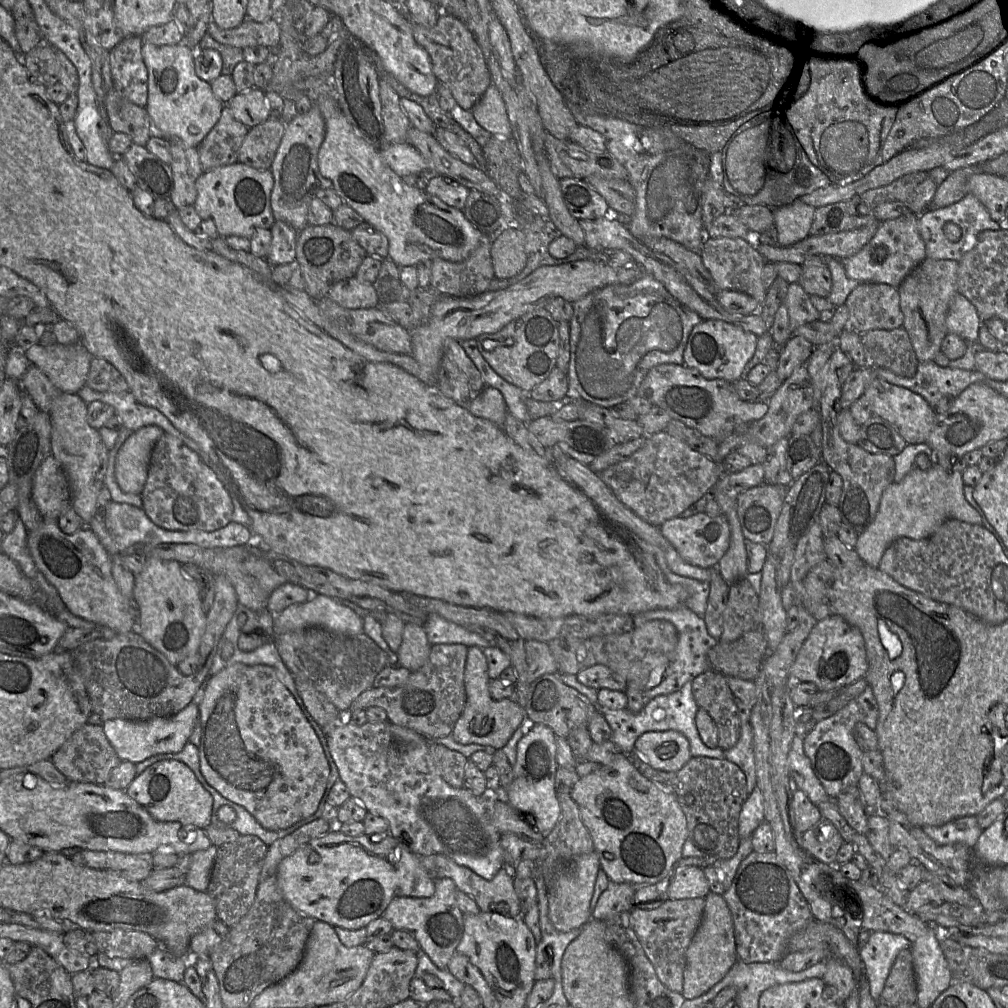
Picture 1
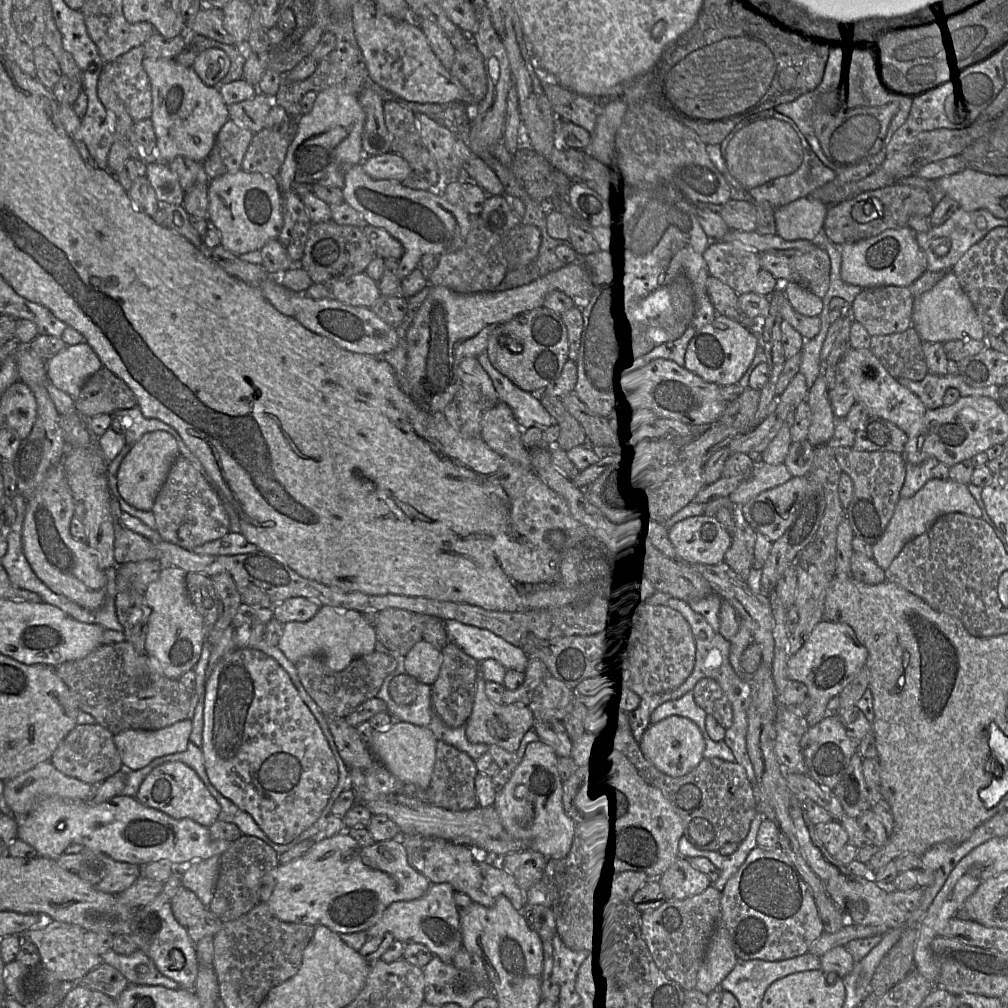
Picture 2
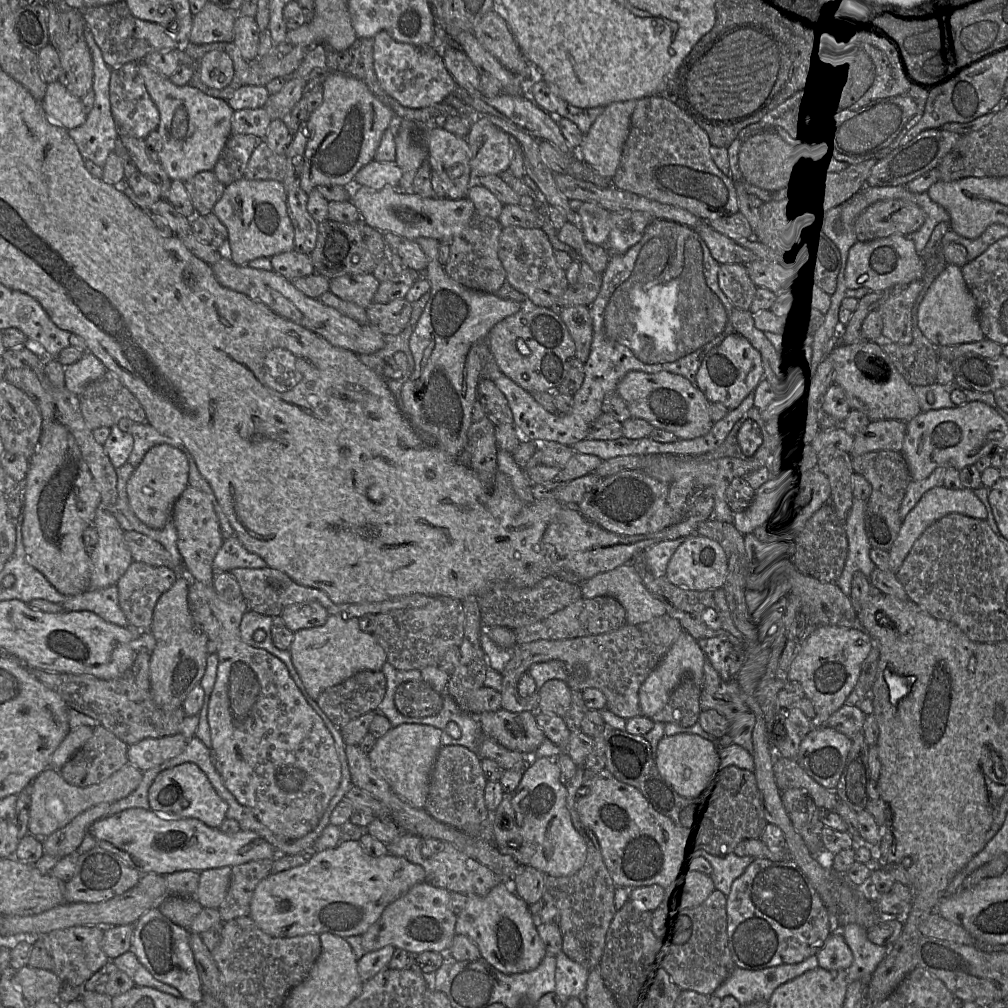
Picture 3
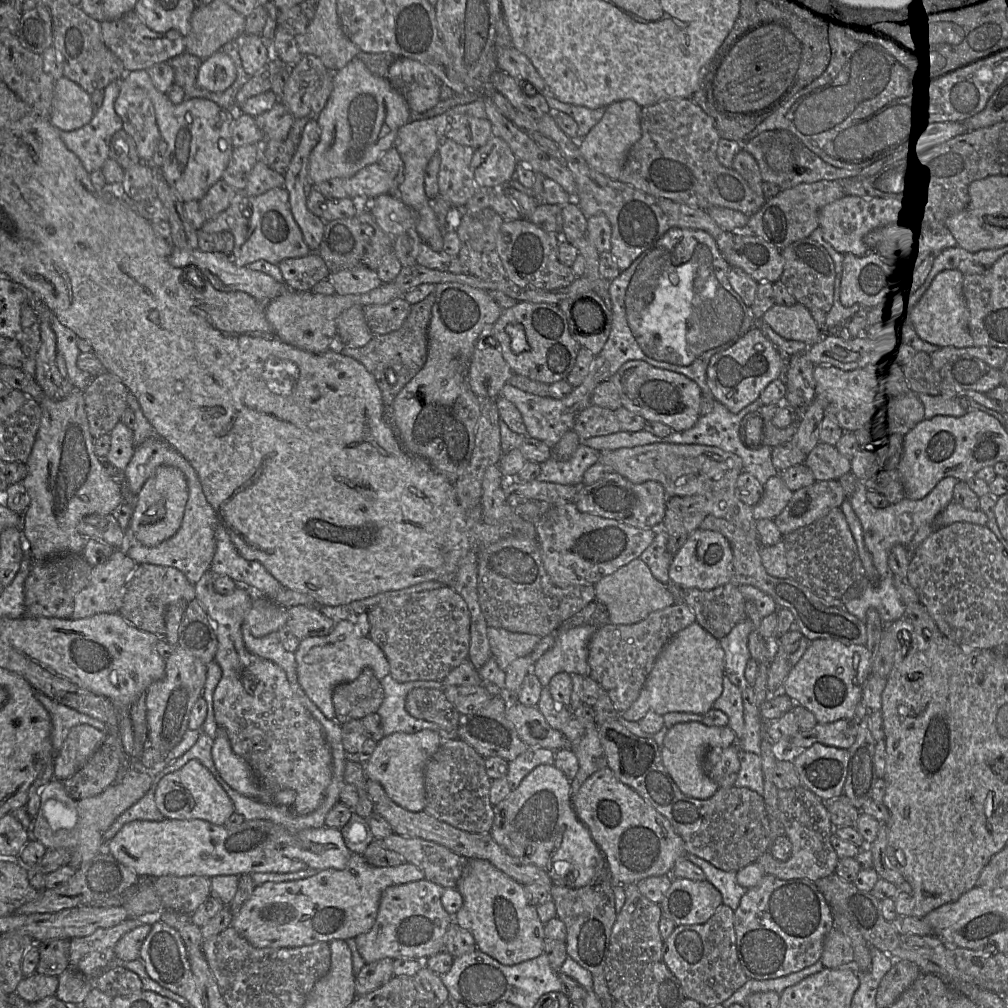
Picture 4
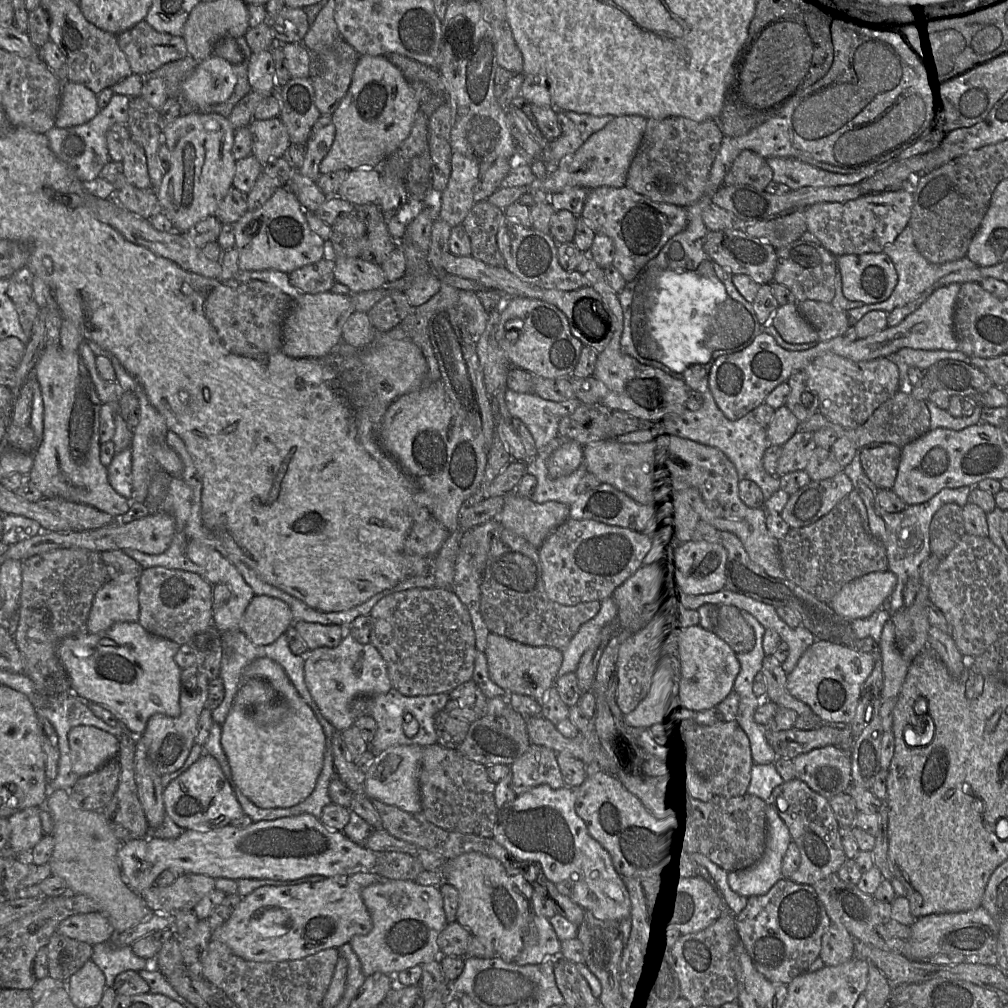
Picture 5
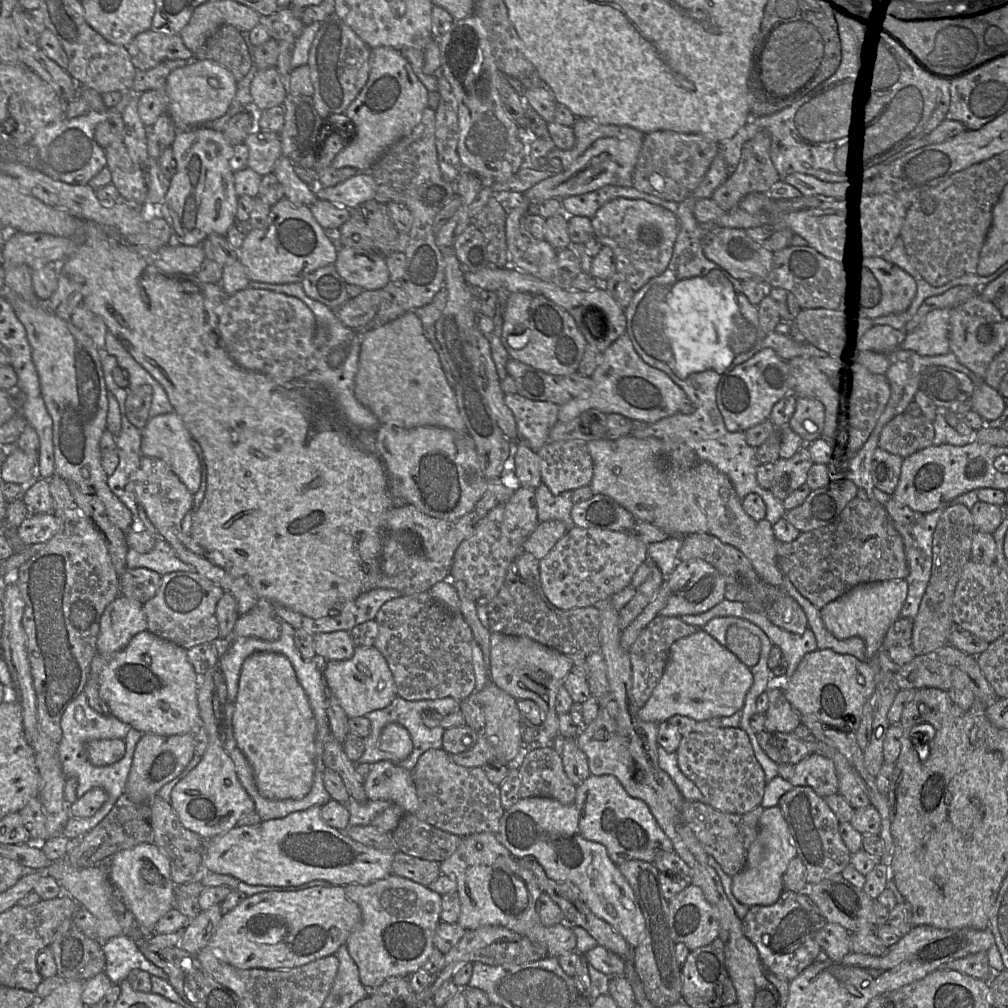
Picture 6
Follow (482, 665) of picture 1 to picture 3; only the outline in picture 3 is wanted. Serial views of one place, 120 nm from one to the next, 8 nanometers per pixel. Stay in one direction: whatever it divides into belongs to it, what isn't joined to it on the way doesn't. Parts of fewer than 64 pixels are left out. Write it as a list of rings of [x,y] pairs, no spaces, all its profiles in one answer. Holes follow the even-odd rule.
[[[500,708],[496,711],[483,712],[477,716],[484,736],[496,740],[507,749],[523,754],[533,753],[546,739],[543,730],[536,722],[533,711],[511,712]]]

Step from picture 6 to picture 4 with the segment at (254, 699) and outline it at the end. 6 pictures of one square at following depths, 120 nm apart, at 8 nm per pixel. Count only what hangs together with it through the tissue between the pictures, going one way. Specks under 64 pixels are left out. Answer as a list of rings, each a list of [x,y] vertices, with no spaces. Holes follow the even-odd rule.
[[[220,727],[212,746],[212,758],[221,777],[242,795],[266,804],[291,806],[294,803],[294,790],[272,793],[263,787],[246,760],[233,751],[227,733]]]

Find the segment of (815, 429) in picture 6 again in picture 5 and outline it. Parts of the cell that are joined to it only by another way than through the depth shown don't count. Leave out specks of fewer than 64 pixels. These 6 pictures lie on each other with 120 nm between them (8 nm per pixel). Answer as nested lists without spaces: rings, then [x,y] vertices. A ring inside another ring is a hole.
[[[804,370],[792,374],[787,382],[790,386],[790,394],[786,405],[799,422],[807,421],[819,413],[818,393],[809,386]]]

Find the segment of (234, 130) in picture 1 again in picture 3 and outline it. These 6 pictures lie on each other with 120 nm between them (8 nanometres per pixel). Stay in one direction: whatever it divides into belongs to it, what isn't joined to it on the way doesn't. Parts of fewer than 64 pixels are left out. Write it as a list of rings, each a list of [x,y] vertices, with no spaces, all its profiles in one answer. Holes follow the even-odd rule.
[[[232,134],[212,170],[217,179],[227,186],[244,178],[248,161],[260,140],[251,134]]]

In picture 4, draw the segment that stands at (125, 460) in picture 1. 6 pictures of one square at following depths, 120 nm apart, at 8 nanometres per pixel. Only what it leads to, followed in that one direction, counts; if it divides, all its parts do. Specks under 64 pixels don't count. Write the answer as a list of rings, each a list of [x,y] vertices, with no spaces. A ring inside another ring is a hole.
[[[160,466],[146,480],[136,497],[136,505],[129,528],[143,545],[154,547],[171,538],[179,530],[188,499],[188,485],[184,473],[173,466]]]

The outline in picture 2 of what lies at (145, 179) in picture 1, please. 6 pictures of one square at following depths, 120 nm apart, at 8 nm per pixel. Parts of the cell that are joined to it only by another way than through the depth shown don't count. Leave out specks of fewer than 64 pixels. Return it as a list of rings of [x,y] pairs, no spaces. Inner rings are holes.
[[[147,163],[142,167],[142,174],[149,181],[160,204],[182,204],[184,191],[177,176],[165,163]]]

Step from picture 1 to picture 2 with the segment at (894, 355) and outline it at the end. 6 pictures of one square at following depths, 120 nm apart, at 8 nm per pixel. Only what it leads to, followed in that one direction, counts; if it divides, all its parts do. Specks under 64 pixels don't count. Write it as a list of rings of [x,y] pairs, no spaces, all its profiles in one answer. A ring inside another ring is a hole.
[[[910,327],[901,333],[872,336],[869,349],[893,377],[921,381],[929,372],[923,342]]]

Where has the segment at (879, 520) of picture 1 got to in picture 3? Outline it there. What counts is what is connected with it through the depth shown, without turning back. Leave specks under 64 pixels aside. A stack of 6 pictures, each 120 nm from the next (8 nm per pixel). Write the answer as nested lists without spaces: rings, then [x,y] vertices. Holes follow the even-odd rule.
[[[943,486],[931,488],[923,494],[918,503],[902,520],[899,534],[889,550],[890,567],[896,572],[902,565],[915,541],[934,522],[950,513],[959,513],[972,518],[987,520],[987,510],[984,504],[974,494],[973,490],[962,487],[960,489],[949,489]]]

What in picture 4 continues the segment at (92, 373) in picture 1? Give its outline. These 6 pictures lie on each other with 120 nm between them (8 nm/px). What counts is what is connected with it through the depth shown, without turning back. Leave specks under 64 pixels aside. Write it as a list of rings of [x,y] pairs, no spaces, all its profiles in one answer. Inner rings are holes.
[[[105,372],[92,379],[83,395],[93,438],[109,434],[128,407],[128,389],[117,376]]]

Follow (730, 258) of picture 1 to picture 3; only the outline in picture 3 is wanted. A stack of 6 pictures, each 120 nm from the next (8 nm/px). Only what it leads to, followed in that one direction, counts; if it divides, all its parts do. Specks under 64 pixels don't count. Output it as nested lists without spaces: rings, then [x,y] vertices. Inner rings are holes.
[[[740,263],[720,264],[718,282],[734,307],[750,309],[756,285],[746,265]]]

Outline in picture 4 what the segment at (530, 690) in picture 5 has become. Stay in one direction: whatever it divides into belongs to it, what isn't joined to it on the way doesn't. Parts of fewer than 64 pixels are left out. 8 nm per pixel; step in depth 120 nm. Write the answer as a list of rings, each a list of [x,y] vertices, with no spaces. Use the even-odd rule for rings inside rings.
[[[488,626],[487,635],[491,655],[501,670],[505,670],[515,659],[529,654],[540,640],[540,636],[512,632]]]

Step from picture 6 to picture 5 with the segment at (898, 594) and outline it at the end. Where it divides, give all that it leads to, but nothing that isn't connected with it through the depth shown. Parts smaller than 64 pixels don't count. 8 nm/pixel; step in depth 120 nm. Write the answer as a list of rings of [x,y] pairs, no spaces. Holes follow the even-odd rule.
[[[891,571],[872,572],[845,584],[829,605],[842,618],[866,618],[890,597],[897,582]]]

